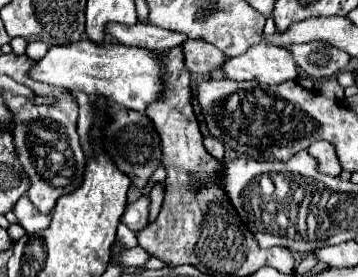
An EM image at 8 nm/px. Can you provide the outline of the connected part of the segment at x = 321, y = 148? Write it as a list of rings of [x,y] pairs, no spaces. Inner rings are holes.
[[[325,140],[315,142],[315,144],[311,144],[311,146],[307,148],[307,152],[319,160],[319,170],[323,170],[325,174],[331,174],[331,176],[341,174],[339,158],[337,158],[337,154],[335,154],[335,148],[333,148],[329,142],[325,142]]]

